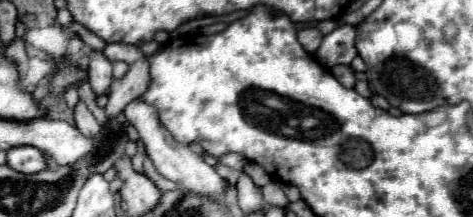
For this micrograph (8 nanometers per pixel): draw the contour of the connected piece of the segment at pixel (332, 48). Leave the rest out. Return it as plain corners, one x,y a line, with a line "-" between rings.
351,25
337,27
333,33
323,37
321,47
315,51
315,59
325,67
351,65
351,61
359,55
355,39
357,39
355,27

